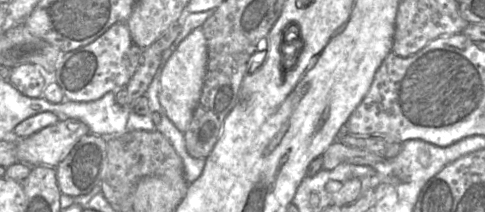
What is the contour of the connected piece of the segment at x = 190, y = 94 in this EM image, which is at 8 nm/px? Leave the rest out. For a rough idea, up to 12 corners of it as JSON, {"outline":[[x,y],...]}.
{"outline":[[202,28],[161,70],[159,101],[189,127],[207,71]]}

